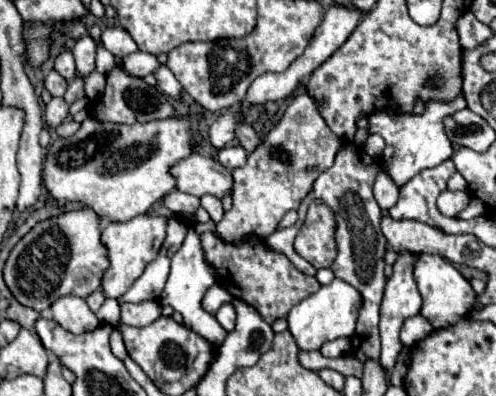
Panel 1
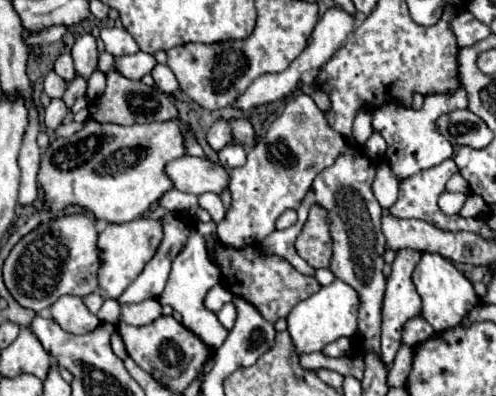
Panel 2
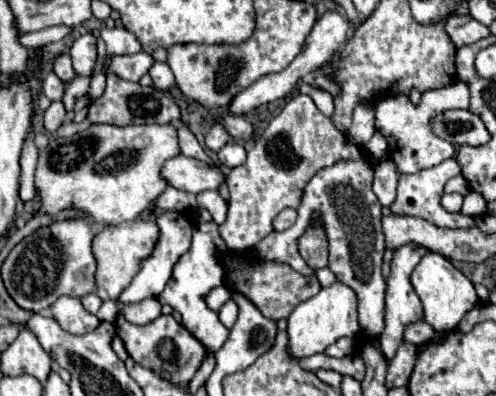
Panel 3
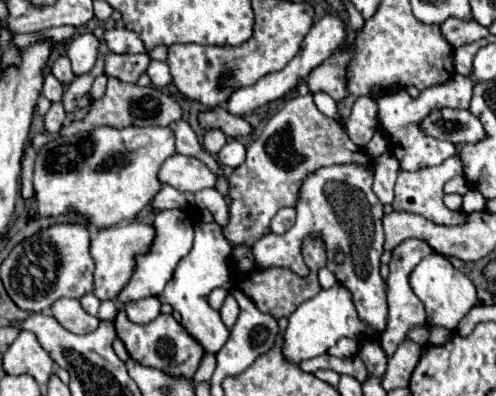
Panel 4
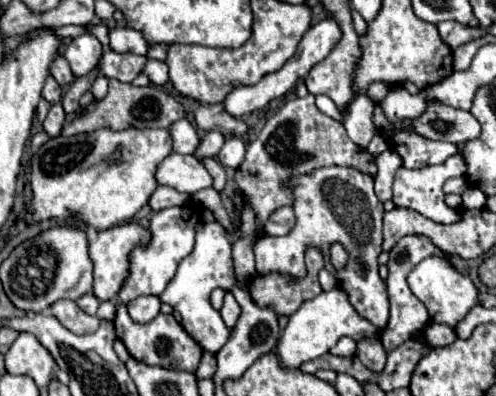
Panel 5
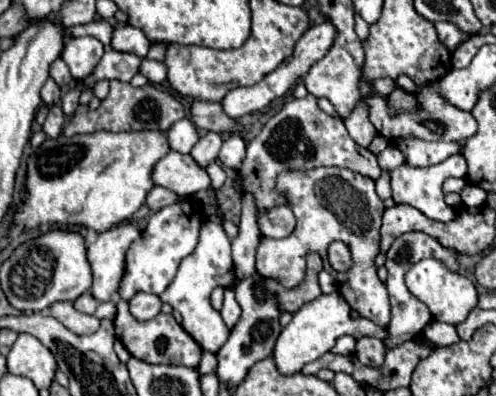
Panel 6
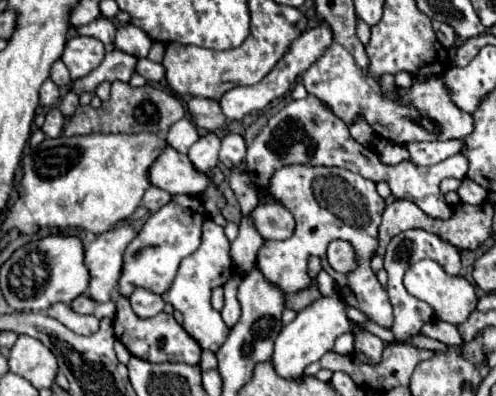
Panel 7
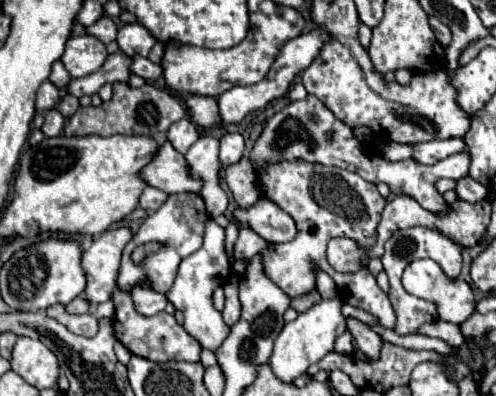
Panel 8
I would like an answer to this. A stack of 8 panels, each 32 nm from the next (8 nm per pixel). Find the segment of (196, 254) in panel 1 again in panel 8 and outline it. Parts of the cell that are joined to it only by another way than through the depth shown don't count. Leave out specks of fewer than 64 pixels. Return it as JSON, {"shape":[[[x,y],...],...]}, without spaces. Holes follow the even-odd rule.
{"shape":[[[210,218],[206,224],[202,248],[192,252],[180,262],[174,286],[170,288],[170,292],[166,292],[166,298],[176,306],[176,310],[184,312],[186,332],[192,334],[202,344],[202,348],[208,350],[216,350],[224,342],[224,336],[228,336],[230,332],[226,322],[222,320],[222,314],[212,304],[214,288],[220,286],[228,276],[230,276],[230,258],[224,252],[224,228],[220,228],[216,220]]]}

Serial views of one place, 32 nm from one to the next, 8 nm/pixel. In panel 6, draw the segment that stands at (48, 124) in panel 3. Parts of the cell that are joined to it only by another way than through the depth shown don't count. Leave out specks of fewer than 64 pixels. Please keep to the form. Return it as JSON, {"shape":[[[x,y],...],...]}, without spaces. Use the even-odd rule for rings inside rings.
{"shape":[[[50,106],[50,112],[46,116],[46,122],[44,122],[42,130],[50,138],[58,138],[62,134],[62,124],[64,124],[64,114],[60,112],[60,106]]]}

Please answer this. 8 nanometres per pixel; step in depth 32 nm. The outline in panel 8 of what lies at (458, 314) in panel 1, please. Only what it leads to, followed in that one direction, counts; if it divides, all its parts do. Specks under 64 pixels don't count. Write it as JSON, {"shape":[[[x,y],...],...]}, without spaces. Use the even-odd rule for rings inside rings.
{"shape":[[[422,258],[422,260],[410,262],[406,266],[406,270],[404,270],[402,284],[404,284],[406,292],[410,292],[410,294],[414,294],[418,298],[434,302],[438,306],[440,320],[446,320],[446,322],[452,322],[452,324],[462,324],[474,312],[474,294],[472,294],[472,288],[466,282],[450,280],[442,272],[442,268],[434,260],[430,260],[430,258]]]}

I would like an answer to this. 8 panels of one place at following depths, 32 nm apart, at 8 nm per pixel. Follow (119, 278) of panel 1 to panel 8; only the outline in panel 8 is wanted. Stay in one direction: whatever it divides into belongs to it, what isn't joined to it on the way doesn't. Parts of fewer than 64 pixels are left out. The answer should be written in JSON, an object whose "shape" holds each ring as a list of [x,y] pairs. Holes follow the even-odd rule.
{"shape":[[[112,228],[106,230],[100,238],[96,238],[90,250],[82,254],[82,268],[86,274],[84,298],[92,306],[110,300],[110,294],[116,288],[120,256],[130,238],[130,228]]]}

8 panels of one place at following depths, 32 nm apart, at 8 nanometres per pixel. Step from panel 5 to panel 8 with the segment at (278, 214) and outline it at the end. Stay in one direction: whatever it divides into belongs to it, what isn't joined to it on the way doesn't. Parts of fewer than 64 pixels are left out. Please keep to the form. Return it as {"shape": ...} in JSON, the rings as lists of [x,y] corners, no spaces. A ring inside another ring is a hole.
{"shape":[[[260,196],[256,204],[248,208],[236,208],[232,212],[232,222],[242,230],[250,228],[254,230],[260,238],[268,240],[270,244],[286,244],[292,242],[294,236],[298,234],[294,220],[280,210],[276,204],[272,204],[268,198]]]}

